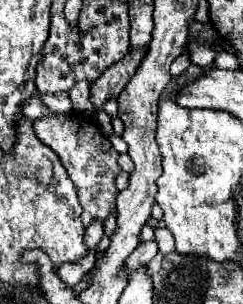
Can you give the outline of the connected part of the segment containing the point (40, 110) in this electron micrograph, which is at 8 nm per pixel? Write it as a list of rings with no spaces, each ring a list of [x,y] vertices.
[[[33,94],[25,102],[21,102],[21,114],[27,116],[27,118],[31,118],[31,120],[37,120],[37,118],[49,116],[51,112],[47,112],[47,108],[41,104],[41,98],[37,94]]]

